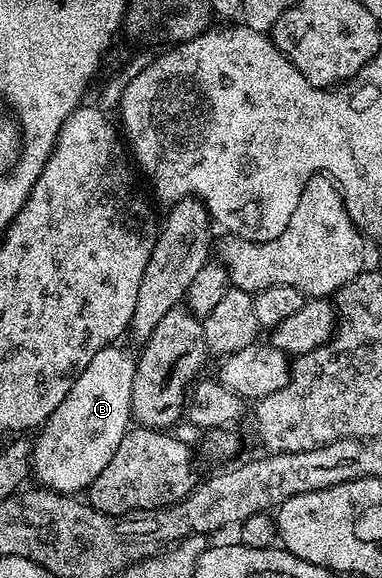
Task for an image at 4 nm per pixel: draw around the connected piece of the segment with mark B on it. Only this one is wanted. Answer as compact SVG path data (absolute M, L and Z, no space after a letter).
M120 345L104 347L98 353L94 353L94 361L90 361L90 365L86 365L86 369L82 369L82 373L73 381L70 393L66 393L66 397L62 401L62 405L58 405L58 409L54 409L54 413L50 413L50 417L45 419L39 428L40 436L34 439L32 443L32 469L31 474L37 475L39 482L43 484L47 490L53 493L76 493L72 491L83 492L92 486L92 483L98 477L98 473L102 473L102 469L106 469L106 465L110 465L110 457L114 457L114 449L118 449L118 441L122 441L122 437L130 429L130 420L132 419L132 402L130 401L130 393L134 389L134 377L136 376L136 359L128 351L123 351Z

